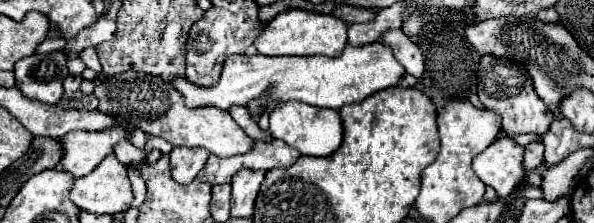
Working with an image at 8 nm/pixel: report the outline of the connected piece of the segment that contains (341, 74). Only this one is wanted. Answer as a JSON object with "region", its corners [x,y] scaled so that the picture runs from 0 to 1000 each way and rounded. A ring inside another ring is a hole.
{"region":[[[630,188],[616,206],[586,197],[569,260],[549,260],[549,251],[458,260],[441,242],[384,251],[374,305],[370,368],[360,377],[360,395],[333,395],[330,377],[320,377],[320,359],[310,359],[306,341],[290,350],[290,386],[310,430],[313,484],[370,484],[384,502],[391,475],[414,484],[424,448],[438,448],[438,430],[448,422],[448,448],[438,466],[441,502],[455,457],[488,457],[488,448],[502,448],[535,484],[569,493],[582,466],[609,457],[613,439],[620,439],[636,404],[667,386],[677,332],[680,305],[677,287],[670,287],[660,224],[643,188]]]}

